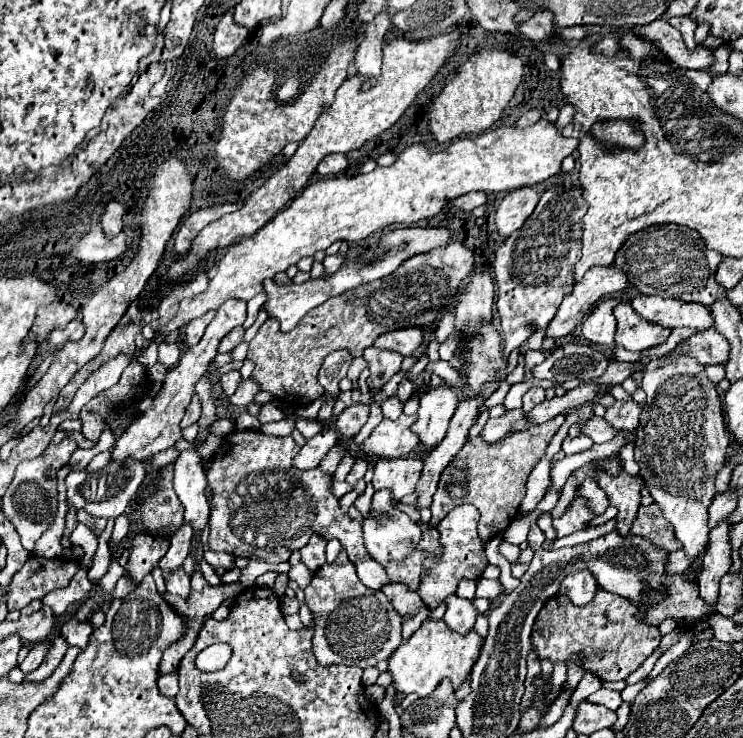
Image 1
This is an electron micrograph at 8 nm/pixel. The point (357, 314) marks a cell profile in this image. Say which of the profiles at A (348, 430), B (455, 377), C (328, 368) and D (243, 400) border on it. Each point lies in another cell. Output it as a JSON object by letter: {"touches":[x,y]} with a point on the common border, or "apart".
{"A":"apart","B":"apart","C":{"touches":[322,363]},"D":{"touches":[256,382]}}

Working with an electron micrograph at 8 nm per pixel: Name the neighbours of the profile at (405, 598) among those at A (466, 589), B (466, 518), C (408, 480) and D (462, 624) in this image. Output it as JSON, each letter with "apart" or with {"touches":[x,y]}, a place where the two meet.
{"A":"apart","B":{"touches":[420,598]},"C":"apart","D":"apart"}

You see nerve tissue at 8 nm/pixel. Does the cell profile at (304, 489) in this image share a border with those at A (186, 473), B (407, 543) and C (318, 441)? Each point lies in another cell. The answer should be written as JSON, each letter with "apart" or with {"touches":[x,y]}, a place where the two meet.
{"A":{"touches":[209,513]},"B":{"touches":[365,548]},"C":{"touches":[299,468]}}

